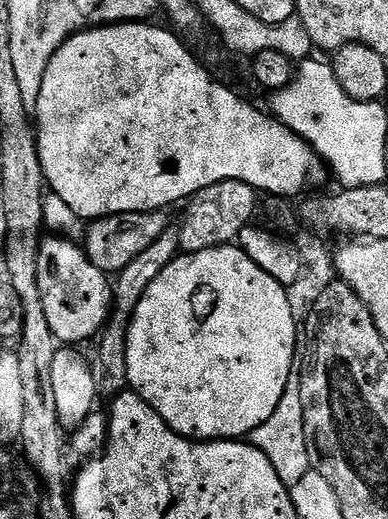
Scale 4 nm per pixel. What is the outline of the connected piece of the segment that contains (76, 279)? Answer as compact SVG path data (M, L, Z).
M50 236L43 241L38 257L38 283L42 293L44 312L48 316L48 324L52 324L52 332L56 332L59 343L78 344L82 334L97 335L106 326L112 313L112 282L100 270L95 270L94 265L88 261L81 249L74 247L70 240L59 240Z

